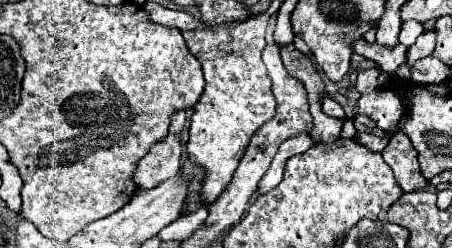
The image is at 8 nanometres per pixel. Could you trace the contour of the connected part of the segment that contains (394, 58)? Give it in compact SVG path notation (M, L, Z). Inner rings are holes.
M361 40L361 42L355 42L355 52L373 60L373 62L377 62L383 72L393 74L397 70L397 66L403 62L407 48L401 46L401 44L397 44L395 48L383 48L379 44L365 46L365 40Z

